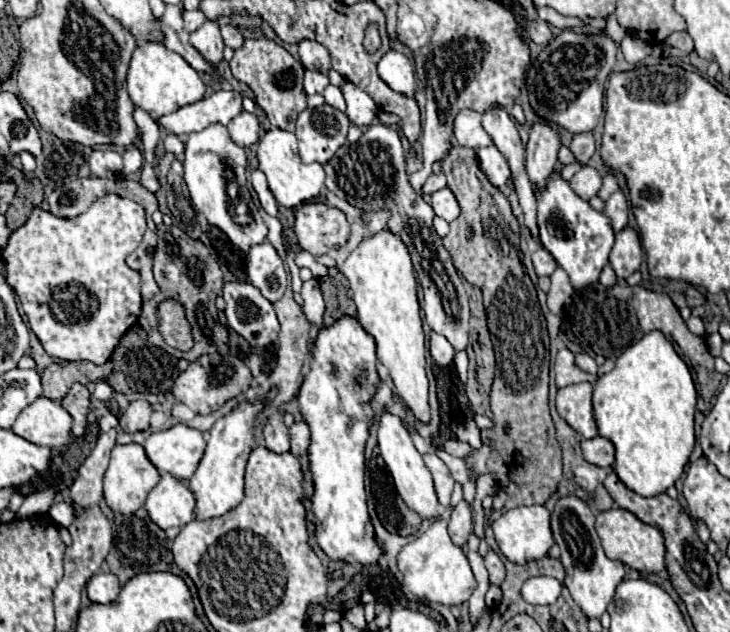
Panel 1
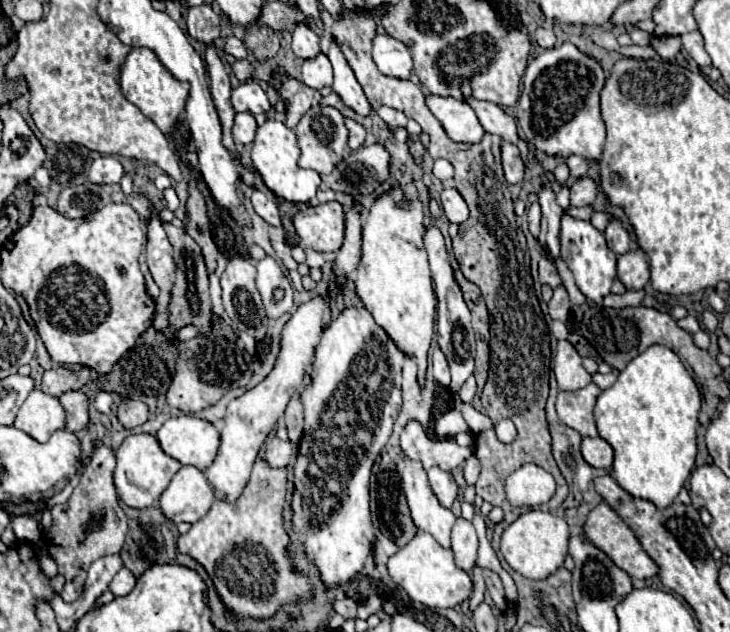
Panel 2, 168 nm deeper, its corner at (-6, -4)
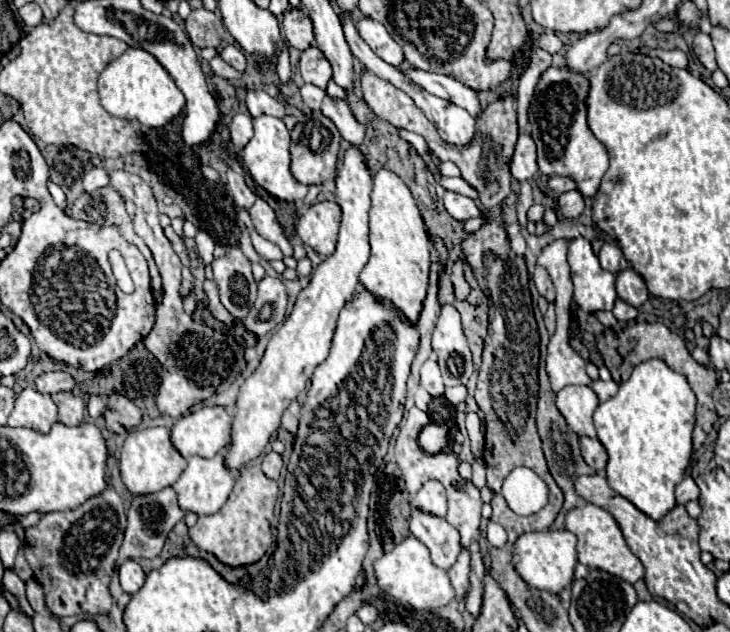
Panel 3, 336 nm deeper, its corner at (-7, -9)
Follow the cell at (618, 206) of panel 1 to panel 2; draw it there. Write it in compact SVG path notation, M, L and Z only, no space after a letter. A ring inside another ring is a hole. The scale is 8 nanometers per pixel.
M614 219L612 223L608 223L606 231L606 241L608 241L608 247L614 251L614 253L626 253L630 249L630 235L624 227L624 223L620 219Z

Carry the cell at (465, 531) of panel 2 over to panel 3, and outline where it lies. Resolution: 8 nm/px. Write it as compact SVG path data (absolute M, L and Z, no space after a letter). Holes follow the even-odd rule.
M463 548L455 566L449 570L449 578L451 578L451 584L455 588L455 600L465 600L467 596L467 590L469 590L469 552Z

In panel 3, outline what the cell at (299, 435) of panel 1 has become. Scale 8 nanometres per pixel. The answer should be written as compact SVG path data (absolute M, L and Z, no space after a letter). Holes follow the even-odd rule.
M293 400L293 402L289 404L289 408L285 410L283 418L281 418L281 426L283 426L285 430L289 430L291 434L295 434L295 432L297 432L297 422L299 422L299 402Z

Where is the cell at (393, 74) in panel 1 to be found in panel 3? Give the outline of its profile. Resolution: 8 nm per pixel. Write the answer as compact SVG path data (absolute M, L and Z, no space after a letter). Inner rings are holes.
M361 18L355 22L355 28L359 32L359 36L369 44L369 48L383 58L385 62L389 62L391 66L401 66L403 62L403 50L401 46L389 36L389 32L385 30L385 26L373 18Z

